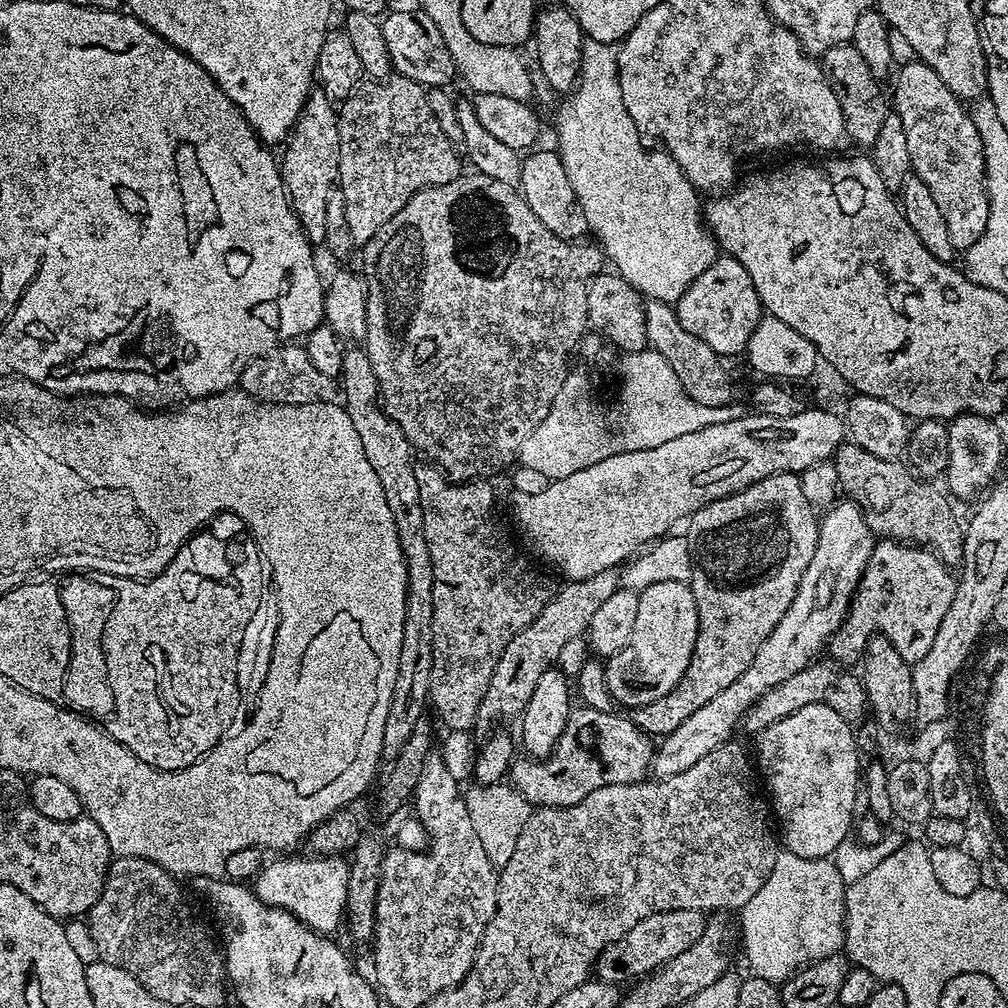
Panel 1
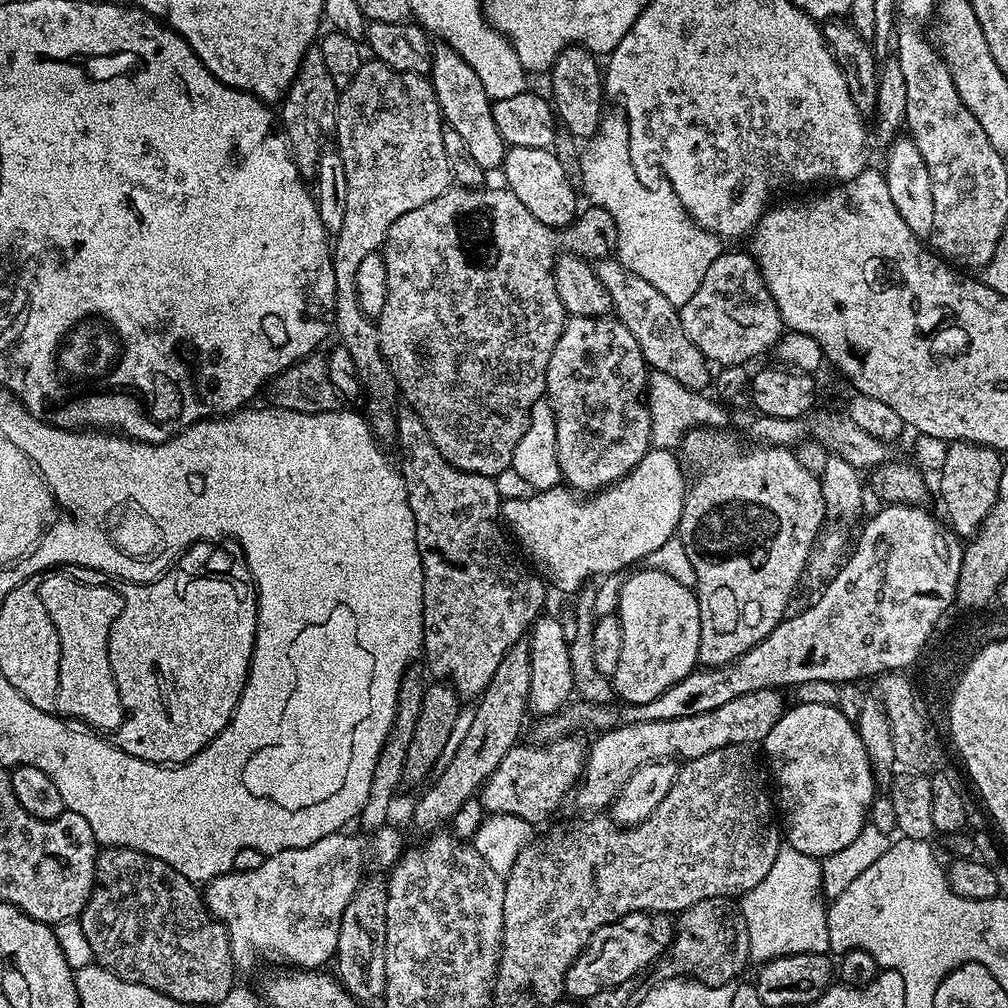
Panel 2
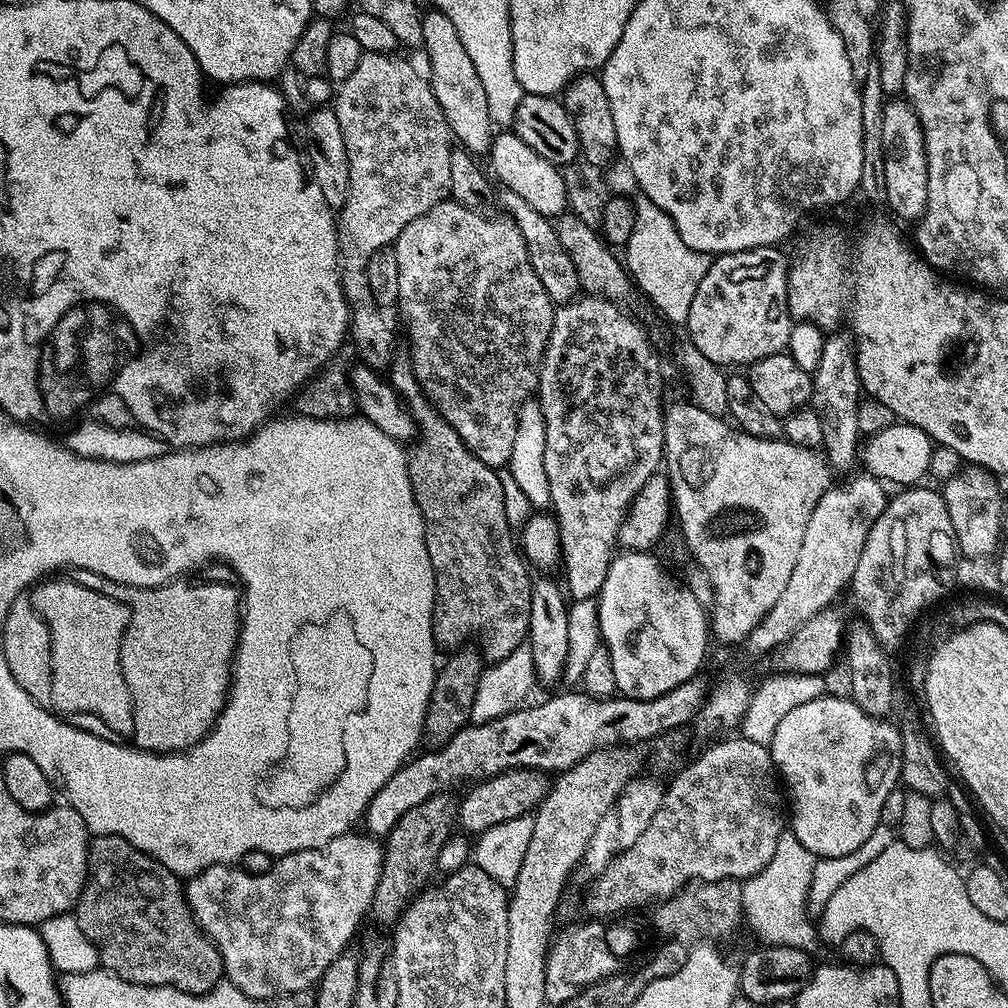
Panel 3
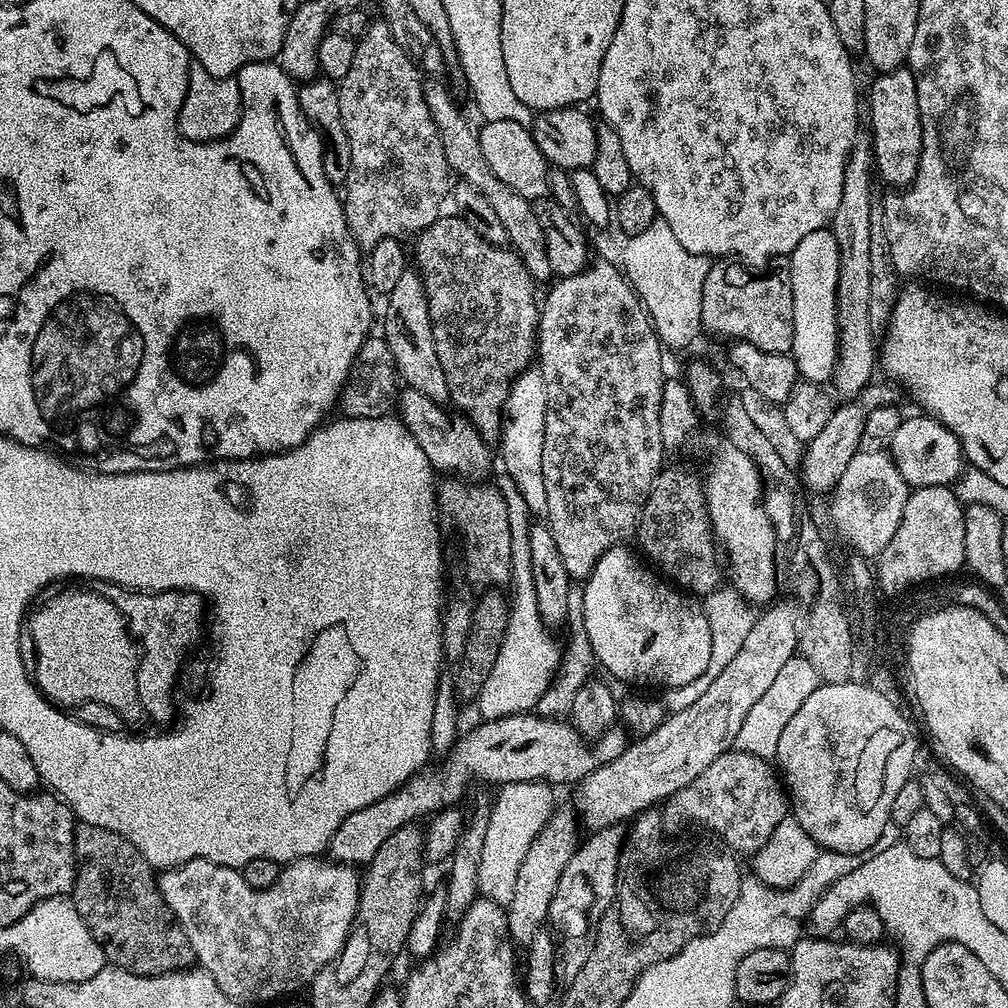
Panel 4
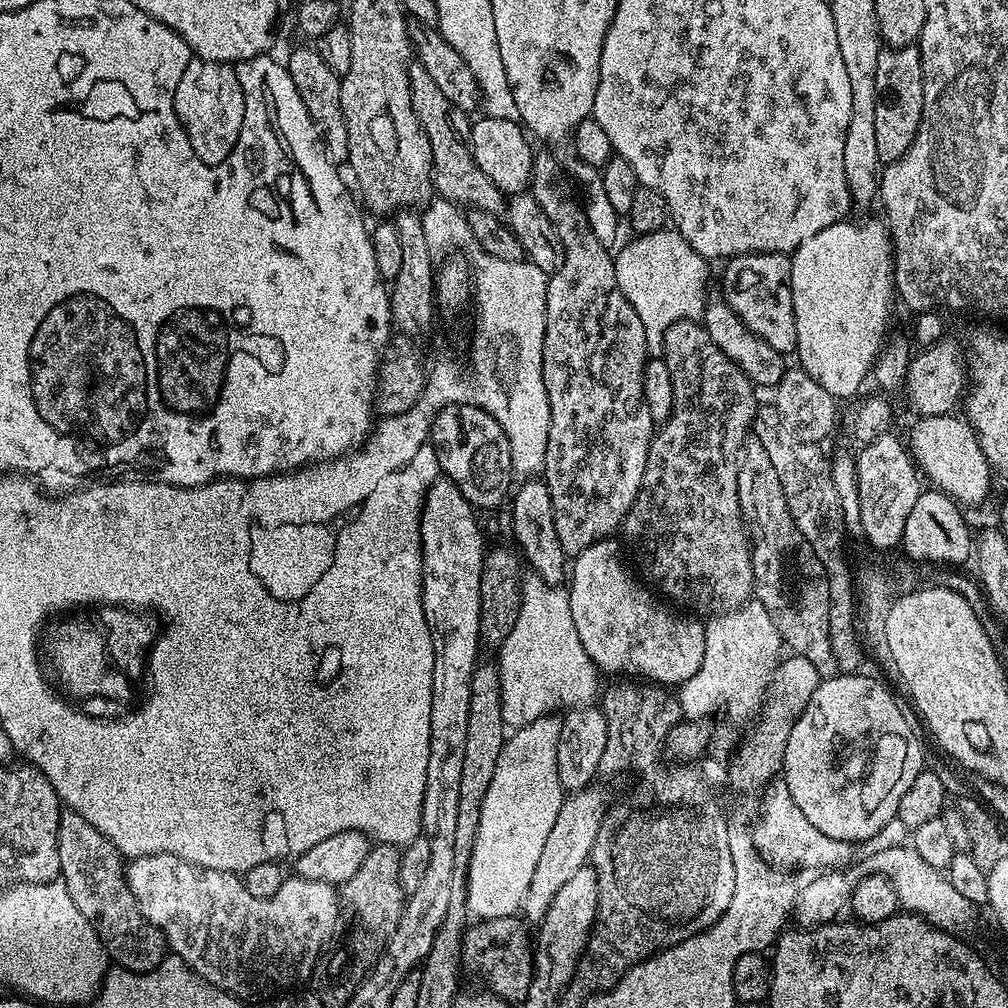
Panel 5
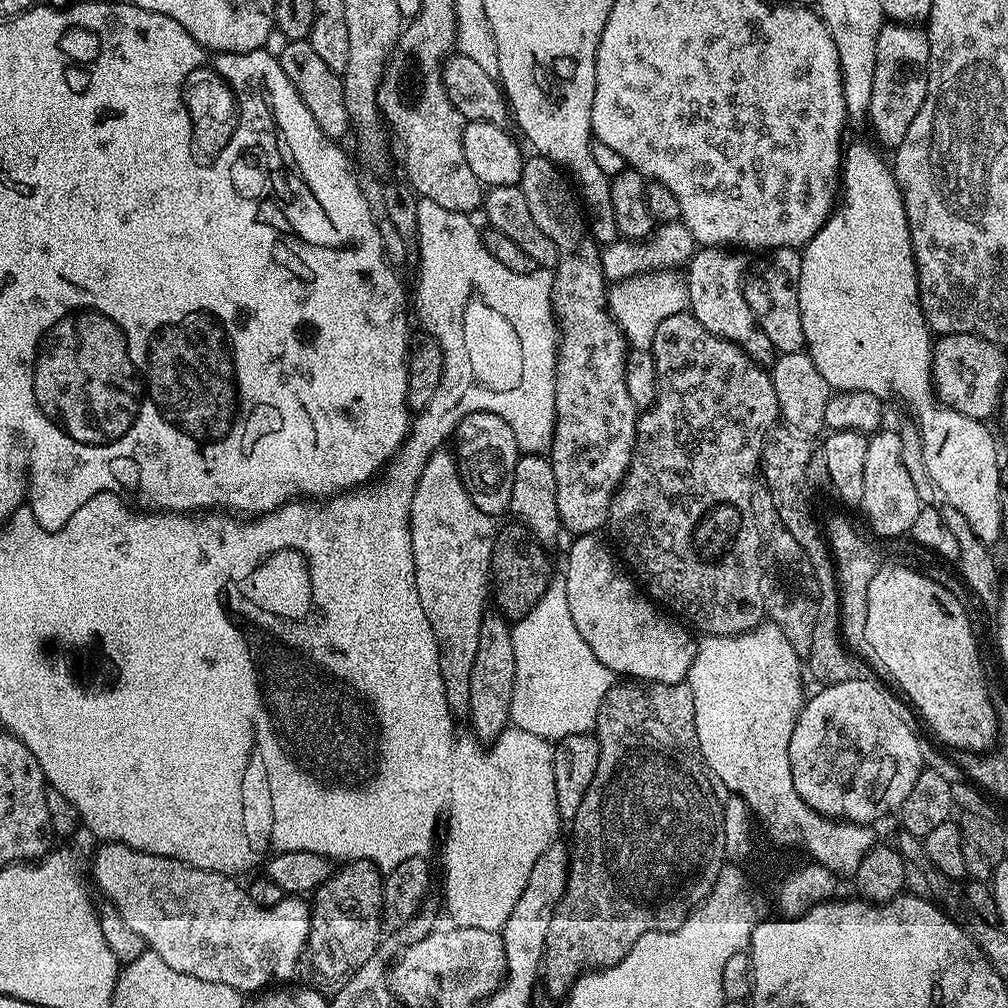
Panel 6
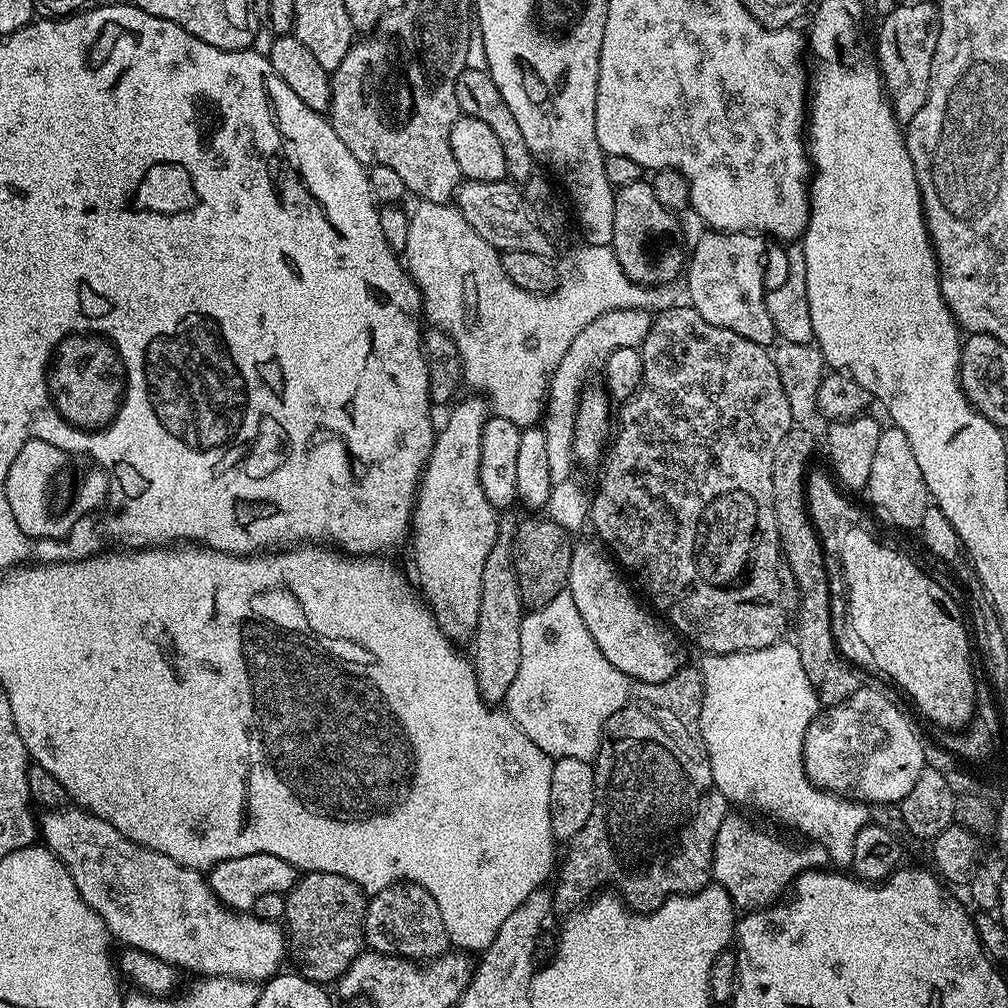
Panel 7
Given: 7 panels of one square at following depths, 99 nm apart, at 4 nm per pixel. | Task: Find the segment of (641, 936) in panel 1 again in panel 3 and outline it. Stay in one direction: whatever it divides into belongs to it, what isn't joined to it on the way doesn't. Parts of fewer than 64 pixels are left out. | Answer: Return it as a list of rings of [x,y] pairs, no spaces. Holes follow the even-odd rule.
[[[592,923],[596,924],[584,924],[572,933],[557,931],[548,945],[544,999],[549,1005],[563,1006],[567,1000],[575,998],[581,988],[597,984],[607,976],[617,975],[625,967],[623,964],[635,954],[640,940],[634,929],[624,924],[612,924],[604,932],[600,925],[603,923]]]

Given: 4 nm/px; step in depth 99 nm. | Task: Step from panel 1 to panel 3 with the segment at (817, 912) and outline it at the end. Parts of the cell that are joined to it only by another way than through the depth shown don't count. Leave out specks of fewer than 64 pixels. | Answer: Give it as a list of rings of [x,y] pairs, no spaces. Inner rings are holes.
[[[785,830],[778,838],[778,846],[774,850],[770,862],[758,870],[750,879],[743,881],[742,902],[744,903],[743,919],[748,920],[756,927],[756,936],[764,946],[777,944],[778,946],[790,946],[809,954],[815,953],[816,944],[818,945],[818,928],[814,923],[813,917],[808,915],[808,891],[814,878],[814,870],[818,857],[810,854],[802,842],[790,830]]]

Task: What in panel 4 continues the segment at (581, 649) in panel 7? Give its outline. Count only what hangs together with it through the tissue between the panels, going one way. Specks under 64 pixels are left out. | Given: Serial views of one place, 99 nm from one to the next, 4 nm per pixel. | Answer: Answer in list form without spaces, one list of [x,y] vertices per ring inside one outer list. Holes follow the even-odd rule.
[[[504,474],[498,480],[502,498],[506,502],[506,518],[510,518],[510,570],[512,592],[508,609],[506,638],[502,638],[502,650],[494,658],[490,678],[482,686],[476,697],[475,707],[480,707],[484,720],[497,720],[503,716],[518,716],[533,711],[536,703],[545,699],[548,687],[560,669],[562,659],[561,641],[551,636],[549,629],[542,622],[534,594],[534,574],[530,574],[530,526],[533,521],[526,506],[526,498],[518,494],[511,478]]]

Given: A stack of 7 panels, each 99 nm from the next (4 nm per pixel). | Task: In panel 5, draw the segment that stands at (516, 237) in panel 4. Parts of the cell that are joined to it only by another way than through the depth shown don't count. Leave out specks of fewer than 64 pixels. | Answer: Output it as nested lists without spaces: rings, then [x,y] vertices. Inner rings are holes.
[[[412,62],[408,65],[408,78],[410,80],[410,94],[412,95],[412,105],[414,110],[418,114],[418,122],[423,126],[424,133],[428,136],[430,142],[430,150],[432,151],[432,186],[435,195],[442,200],[451,200],[453,204],[457,206],[463,206],[465,209],[471,208],[483,208],[488,212],[500,214],[505,211],[506,208],[506,196],[505,193],[498,190],[498,186],[494,186],[494,182],[490,182],[490,178],[486,178],[486,174],[482,174],[482,170],[478,170],[478,162],[474,162],[474,154],[472,153],[472,147],[468,145],[467,138],[470,131],[469,117],[462,110],[455,108],[451,102],[442,95],[442,90],[438,90],[438,82],[434,82],[434,78],[430,78],[430,74],[426,74],[426,70],[418,62]]]

